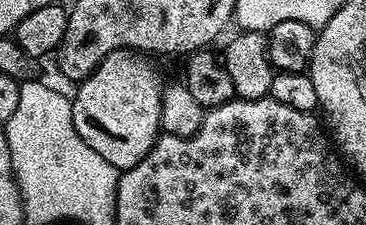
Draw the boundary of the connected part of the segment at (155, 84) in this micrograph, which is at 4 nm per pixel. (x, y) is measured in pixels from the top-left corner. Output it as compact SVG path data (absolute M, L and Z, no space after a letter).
M111 52L111 56L104 58L95 68L95 72L91 72L91 76L80 82L76 87L77 95L74 93L71 98L75 132L79 132L79 136L83 136L83 140L87 140L87 144L91 144L91 148L95 148L95 152L99 152L99 156L103 156L103 160L107 160L107 164L114 166L118 172L130 170L132 166L139 164L139 160L143 160L143 156L151 152L161 130L163 85L161 86L156 68L149 62L152 61L140 52Z

